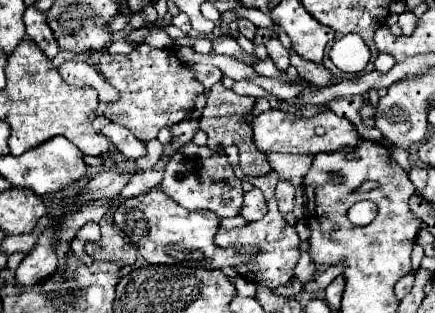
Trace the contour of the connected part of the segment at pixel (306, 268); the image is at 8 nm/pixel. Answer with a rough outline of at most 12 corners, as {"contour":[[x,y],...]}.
{"contour":[[303,252],[295,278],[301,284],[309,282],[315,276],[315,264],[309,254]]}

